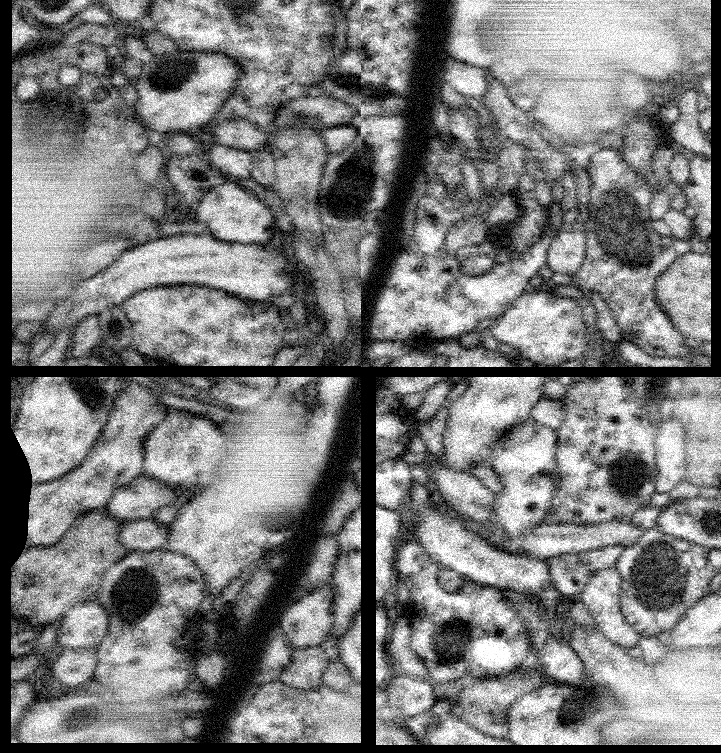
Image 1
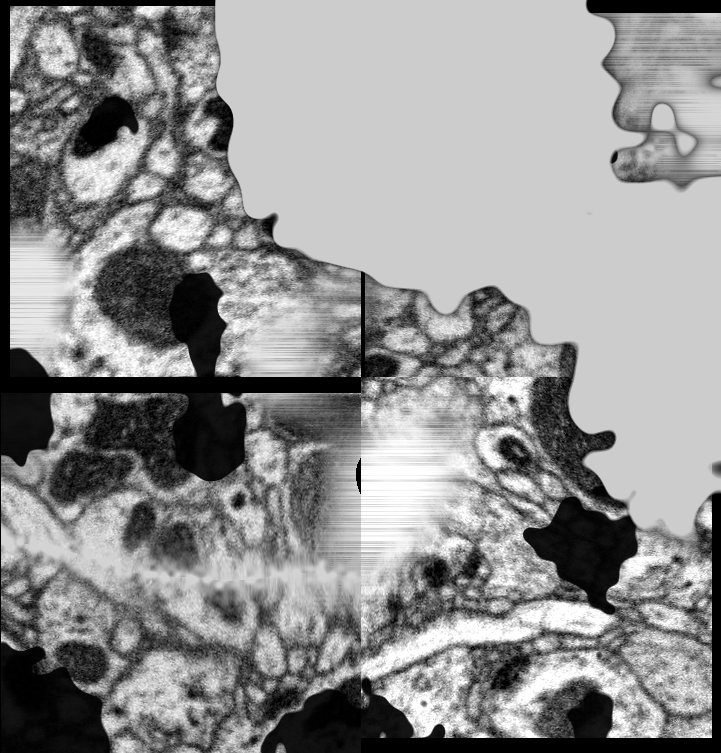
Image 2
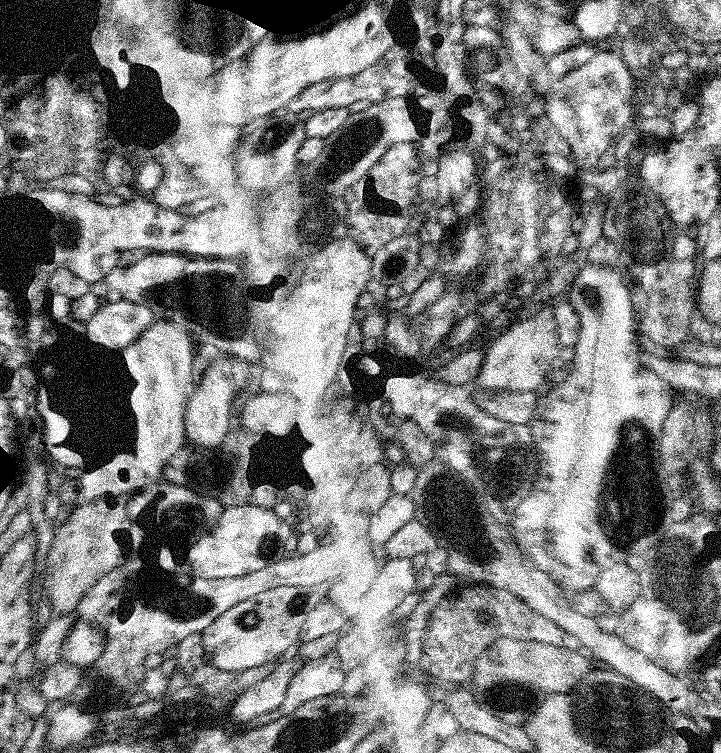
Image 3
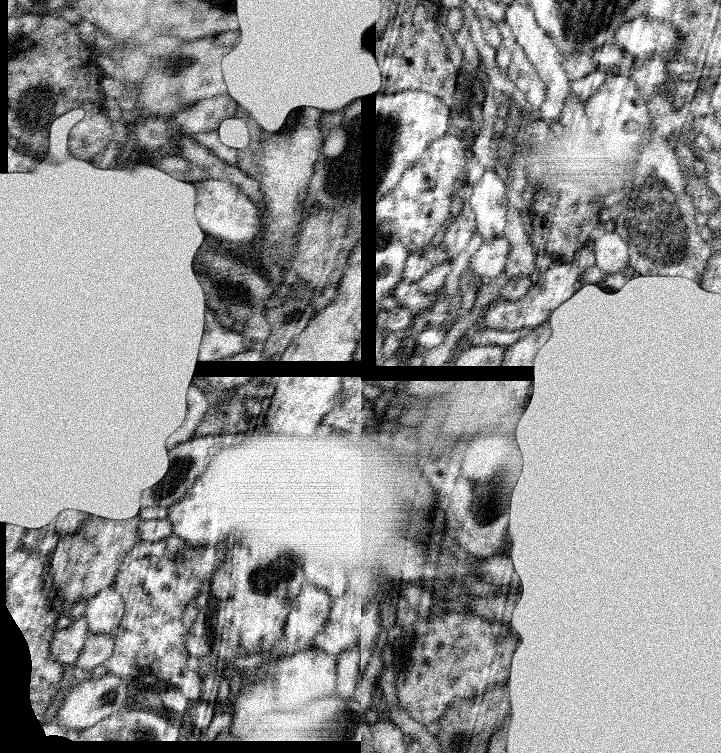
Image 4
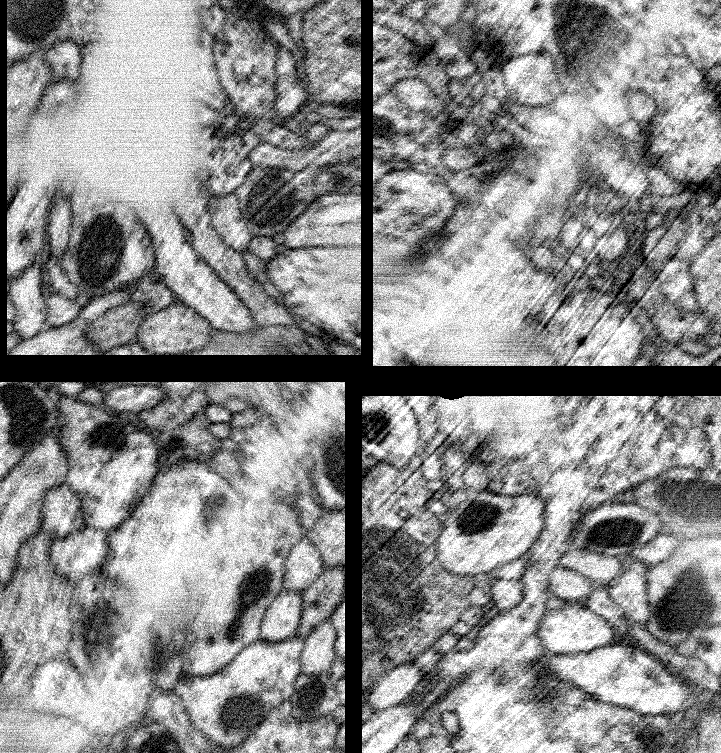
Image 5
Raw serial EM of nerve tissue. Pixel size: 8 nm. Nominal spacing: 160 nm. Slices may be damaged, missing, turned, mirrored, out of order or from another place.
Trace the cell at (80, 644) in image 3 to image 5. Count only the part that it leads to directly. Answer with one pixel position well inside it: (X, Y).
(58, 688)

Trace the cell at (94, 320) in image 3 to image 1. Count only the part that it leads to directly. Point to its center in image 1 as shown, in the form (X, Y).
(202, 329)

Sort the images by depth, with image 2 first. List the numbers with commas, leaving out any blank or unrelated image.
2, 5, 1, 4, 3

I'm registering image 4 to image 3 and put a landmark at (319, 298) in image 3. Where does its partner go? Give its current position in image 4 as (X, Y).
(351, 293)

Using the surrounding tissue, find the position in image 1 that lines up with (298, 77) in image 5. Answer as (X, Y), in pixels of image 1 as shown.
(673, 450)

